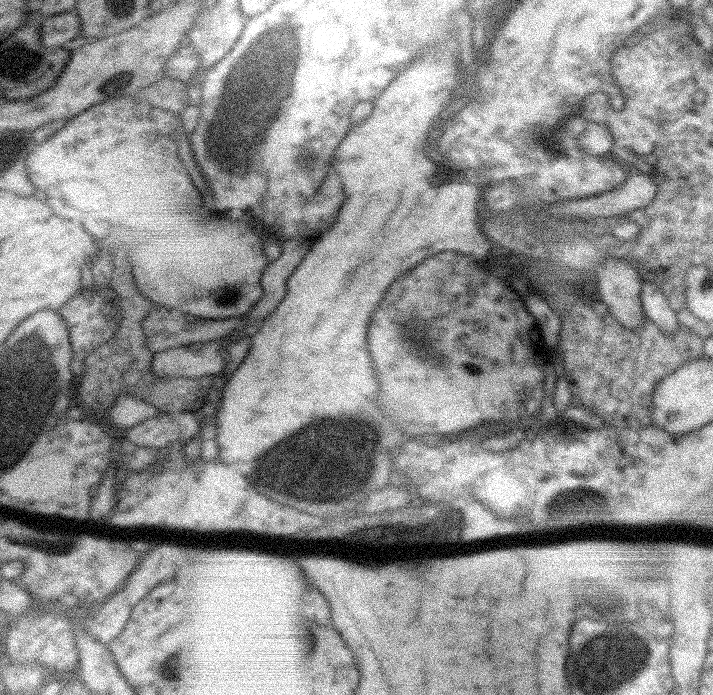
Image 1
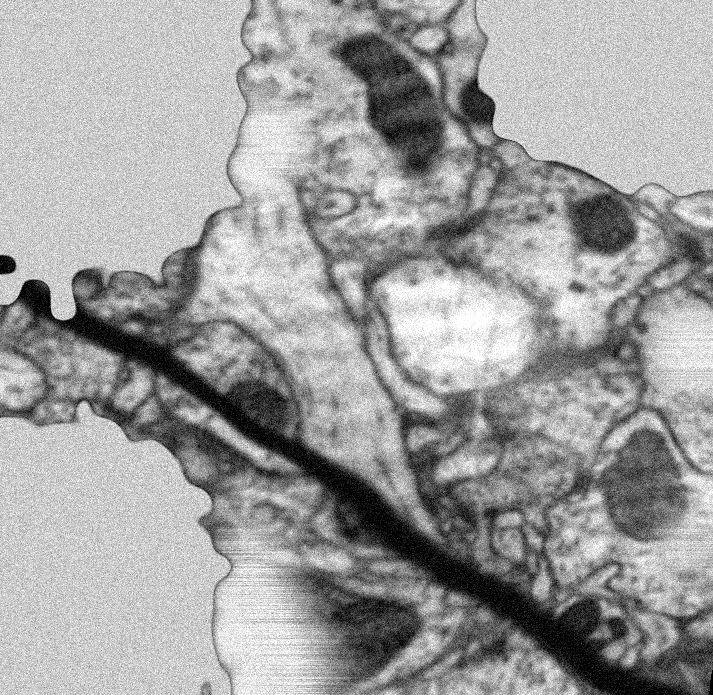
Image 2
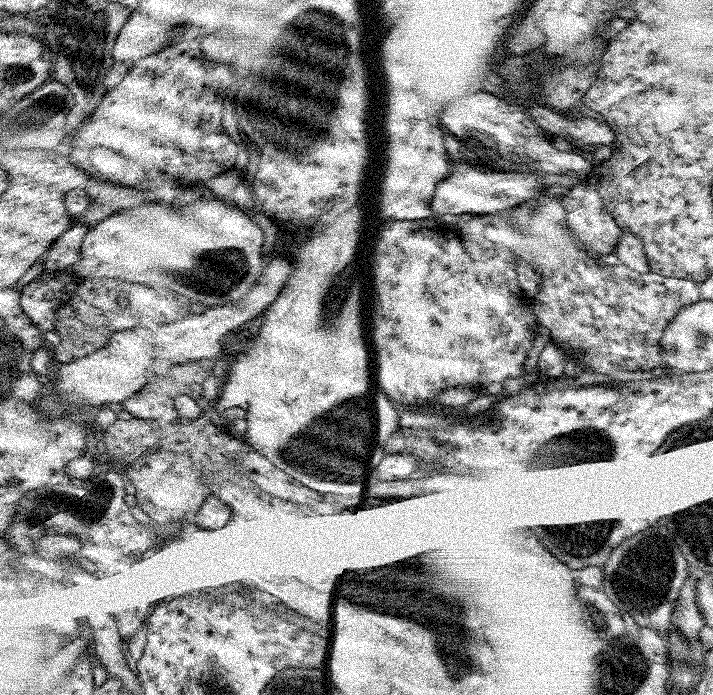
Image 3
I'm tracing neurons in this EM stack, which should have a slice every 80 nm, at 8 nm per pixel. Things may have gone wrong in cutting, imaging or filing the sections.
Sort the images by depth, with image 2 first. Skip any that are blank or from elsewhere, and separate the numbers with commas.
2, 1, 3

